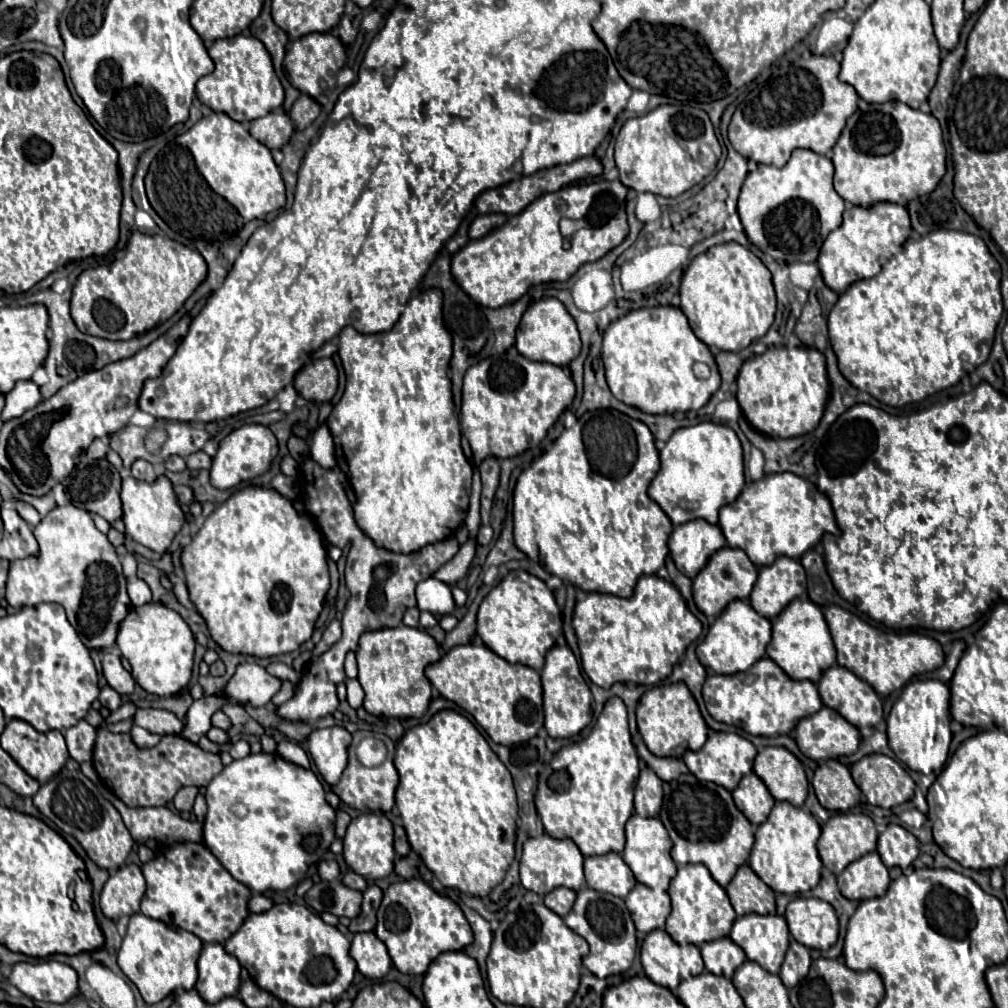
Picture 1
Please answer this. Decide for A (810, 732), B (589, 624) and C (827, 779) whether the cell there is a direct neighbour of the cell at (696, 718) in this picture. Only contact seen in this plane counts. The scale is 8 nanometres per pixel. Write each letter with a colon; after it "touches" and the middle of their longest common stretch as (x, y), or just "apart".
A: apart
B: touches (657, 683)
C: apart

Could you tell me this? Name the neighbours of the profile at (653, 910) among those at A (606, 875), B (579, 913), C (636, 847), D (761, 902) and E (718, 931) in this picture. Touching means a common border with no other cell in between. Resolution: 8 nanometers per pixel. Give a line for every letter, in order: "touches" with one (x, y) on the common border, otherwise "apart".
A: touches (630, 891)
B: touches (630, 914)
C: touches (651, 887)
D: apart
E: touches (670, 906)

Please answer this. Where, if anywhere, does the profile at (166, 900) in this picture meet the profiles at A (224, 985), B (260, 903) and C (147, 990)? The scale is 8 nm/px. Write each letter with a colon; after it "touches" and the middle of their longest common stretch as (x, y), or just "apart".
A: touches (213, 942)
B: touches (247, 902)
C: touches (173, 925)

